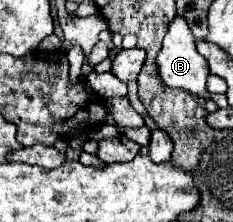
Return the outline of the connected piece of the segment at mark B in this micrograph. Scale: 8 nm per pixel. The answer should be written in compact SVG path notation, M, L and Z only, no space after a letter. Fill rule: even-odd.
M176 16L172 22L170 22L170 28L164 36L164 42L162 42L162 48L158 52L158 58L156 58L156 68L158 68L158 74L162 78L162 82L170 88L184 88L192 94L206 94L206 78L210 76L210 70L206 66L206 58L202 58L196 50L196 42L194 42L194 36L186 24L186 20L182 16Z

